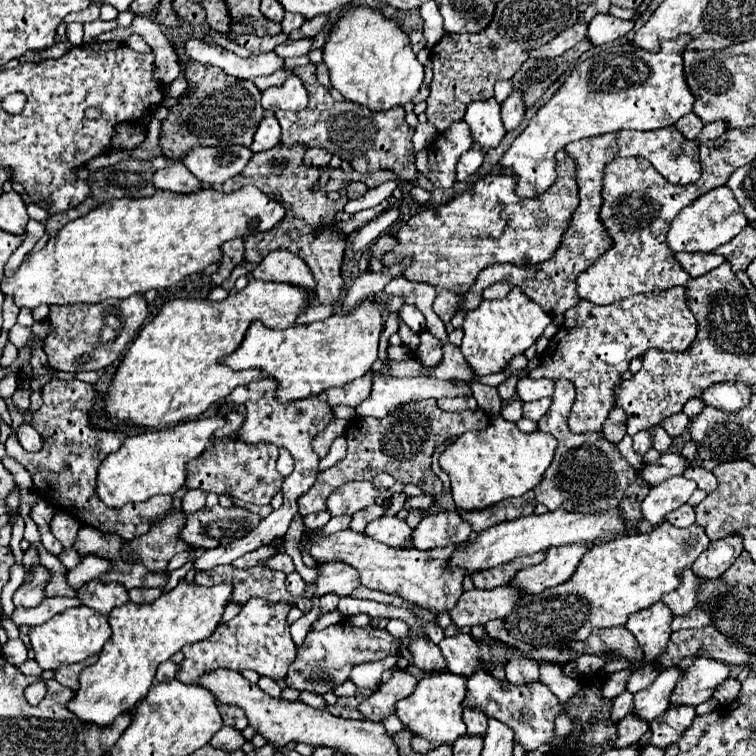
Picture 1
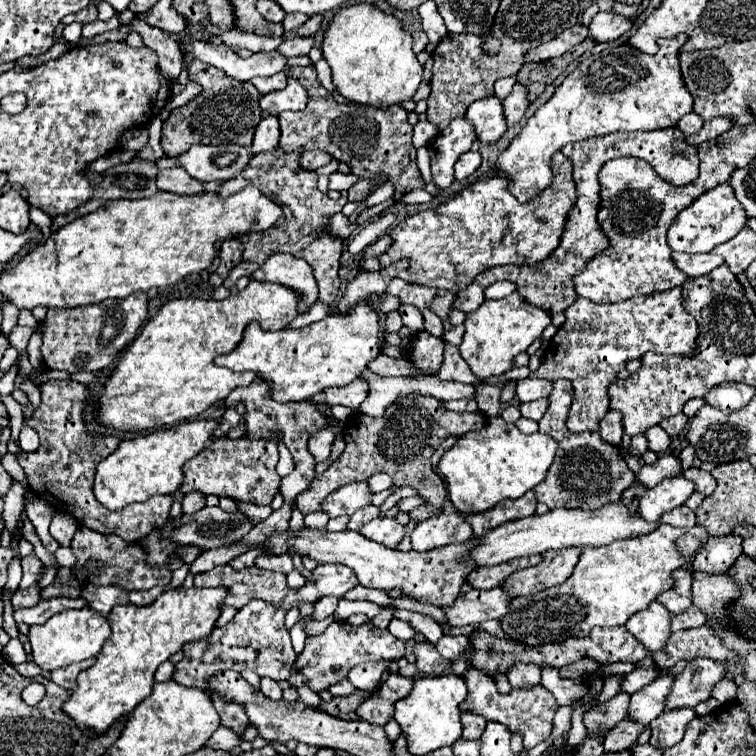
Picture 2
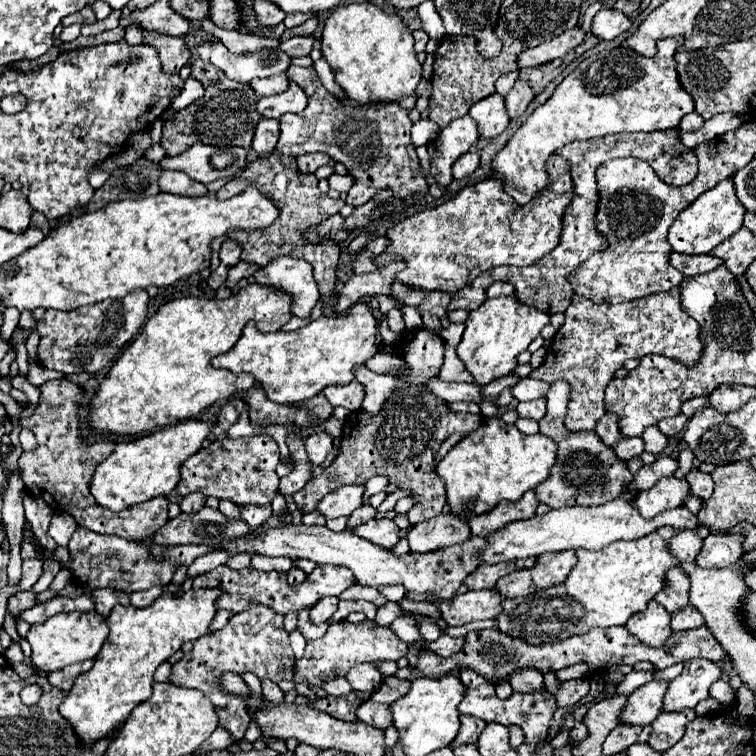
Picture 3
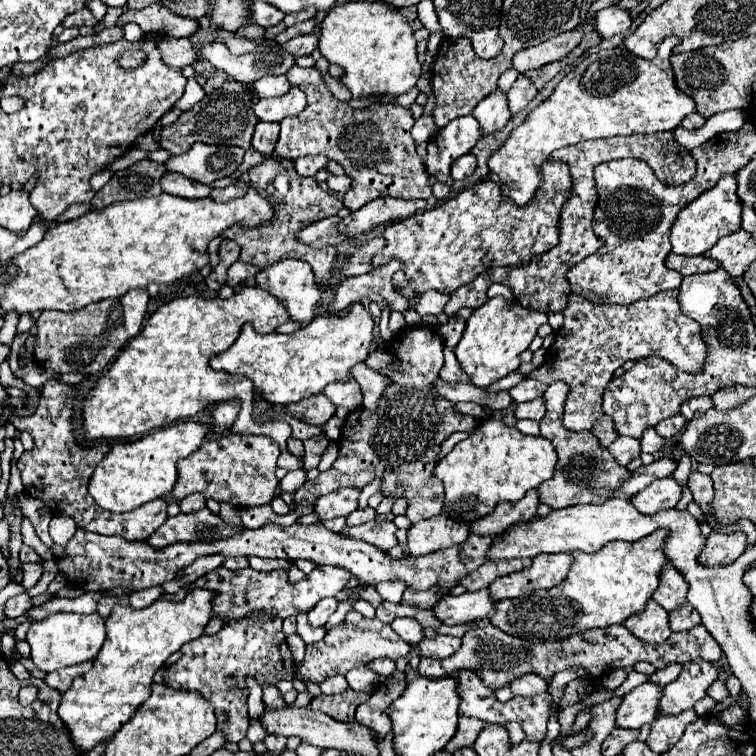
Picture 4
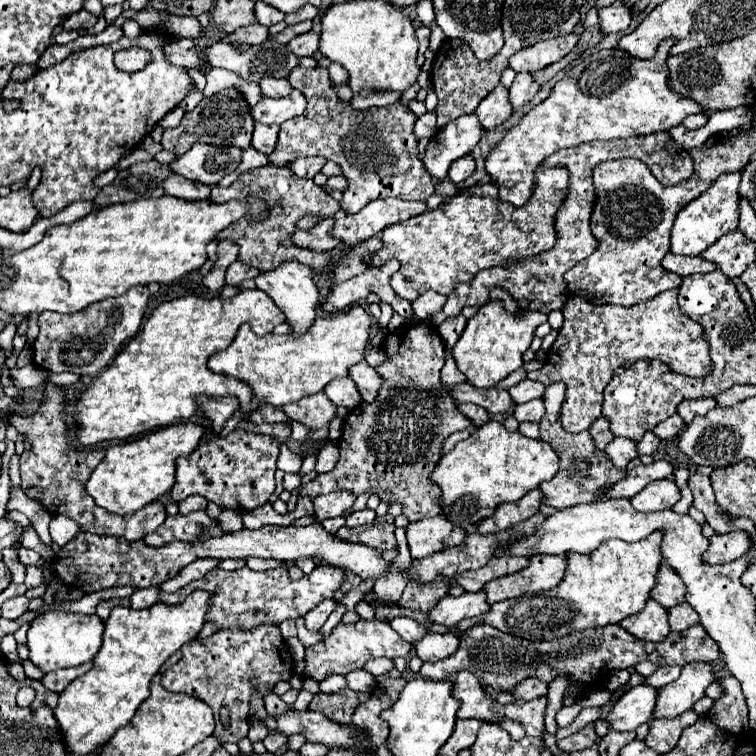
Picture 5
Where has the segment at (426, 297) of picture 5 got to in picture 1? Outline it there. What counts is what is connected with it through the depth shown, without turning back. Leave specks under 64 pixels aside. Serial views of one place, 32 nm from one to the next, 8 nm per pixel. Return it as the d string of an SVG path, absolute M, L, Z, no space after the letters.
M440 290L438 296L436 296L436 300L434 300L432 310L434 310L444 322L450 322L450 318L454 316L454 312L460 310L460 308L458 308L458 300L460 300L460 296L456 296L456 294L452 294L452 292L446 292L446 290Z

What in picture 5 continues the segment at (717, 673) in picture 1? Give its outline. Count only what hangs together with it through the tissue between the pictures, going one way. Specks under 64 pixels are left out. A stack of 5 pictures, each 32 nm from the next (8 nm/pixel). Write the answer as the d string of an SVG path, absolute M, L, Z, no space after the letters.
M694 662L684 666L678 680L658 690L654 718L676 718L690 710L704 696L704 690L716 680L710 664Z

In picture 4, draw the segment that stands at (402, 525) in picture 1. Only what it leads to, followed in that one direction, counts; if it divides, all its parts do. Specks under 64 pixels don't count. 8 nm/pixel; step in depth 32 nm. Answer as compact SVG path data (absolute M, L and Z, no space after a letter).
M372 520L368 524L360 524L360 526L354 526L354 528L348 528L344 526L340 534L346 534L346 536L352 536L354 540L364 540L380 550L390 550L396 546L396 526L394 522L386 522L386 520Z

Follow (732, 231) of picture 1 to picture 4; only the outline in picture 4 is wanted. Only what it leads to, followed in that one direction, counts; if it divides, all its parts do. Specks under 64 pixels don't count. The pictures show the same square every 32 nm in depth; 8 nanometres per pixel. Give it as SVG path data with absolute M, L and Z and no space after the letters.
M736 174L722 176L722 180L718 180L710 190L702 192L702 196L698 196L686 208L680 210L670 232L672 252L686 256L704 254L722 236L728 236L740 228L740 212L742 212L742 202L736 194Z

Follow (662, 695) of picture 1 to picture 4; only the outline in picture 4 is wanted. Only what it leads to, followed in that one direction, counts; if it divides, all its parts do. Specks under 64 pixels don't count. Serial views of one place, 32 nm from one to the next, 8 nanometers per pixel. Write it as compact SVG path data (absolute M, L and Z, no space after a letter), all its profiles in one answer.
M644 682L632 692L624 694L620 706L616 708L616 728L640 728L656 718L658 702L662 696L662 686Z

